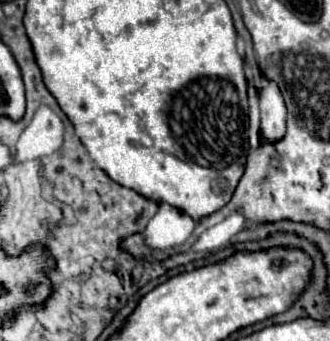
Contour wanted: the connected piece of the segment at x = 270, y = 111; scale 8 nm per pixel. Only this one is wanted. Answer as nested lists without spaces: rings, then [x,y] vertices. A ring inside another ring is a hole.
[[[276,81],[260,91],[260,133],[264,139],[280,139],[286,131],[286,105]]]

